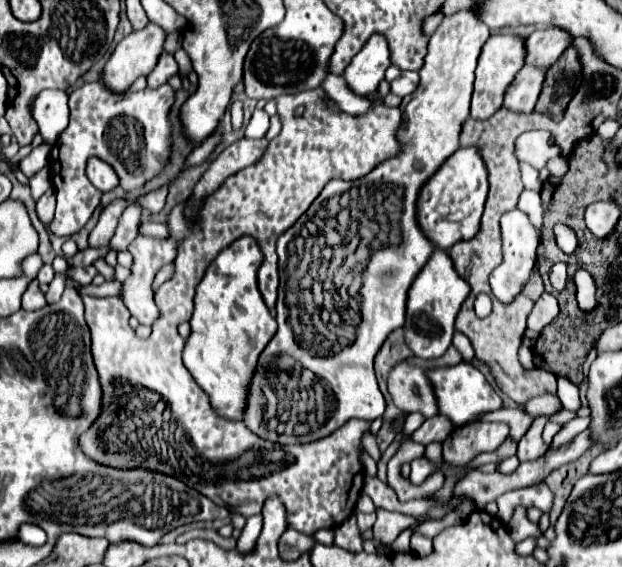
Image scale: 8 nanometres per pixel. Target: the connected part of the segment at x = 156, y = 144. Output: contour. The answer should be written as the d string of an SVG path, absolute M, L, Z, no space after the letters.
M90 82L70 94L70 124L52 146L48 158L50 182L56 192L56 216L48 230L54 236L72 236L84 228L98 206L98 190L90 184L84 172L88 158L96 156L108 162L120 176L120 186L124 192L144 186L164 170L172 150L172 124L168 118L172 104L174 90L170 84L116 96L110 94L100 82Z

